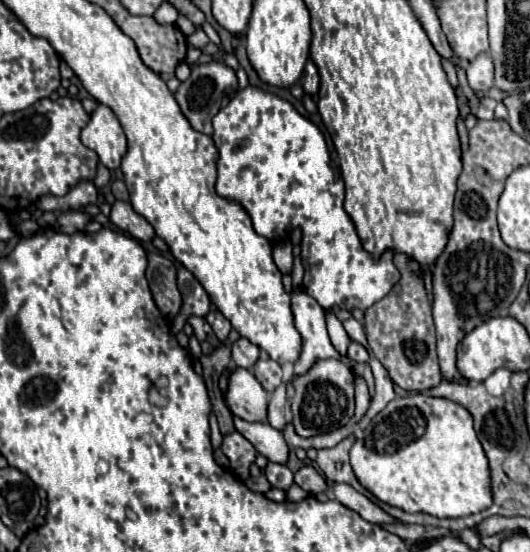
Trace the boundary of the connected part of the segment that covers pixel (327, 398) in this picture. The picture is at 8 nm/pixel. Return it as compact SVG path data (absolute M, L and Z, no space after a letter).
M319 360L307 374L293 380L295 396L291 404L291 422L299 436L315 436L345 426L355 412L355 378L341 360Z

